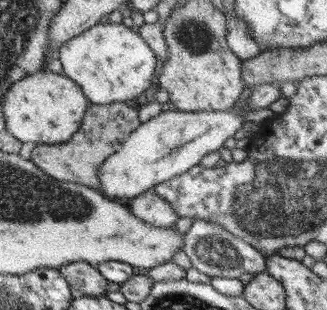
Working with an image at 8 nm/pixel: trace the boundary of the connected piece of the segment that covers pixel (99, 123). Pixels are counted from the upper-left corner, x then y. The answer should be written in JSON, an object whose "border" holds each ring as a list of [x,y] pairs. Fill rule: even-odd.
{"border":[[[112,102],[107,105],[88,103],[88,109],[84,111],[78,129],[68,140],[57,144],[33,144],[29,160],[52,179],[79,184],[100,194],[98,170],[110,154],[119,150],[129,133],[140,126],[137,110],[128,107],[124,102]]]}

